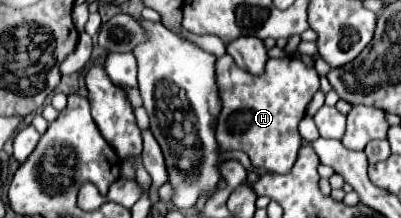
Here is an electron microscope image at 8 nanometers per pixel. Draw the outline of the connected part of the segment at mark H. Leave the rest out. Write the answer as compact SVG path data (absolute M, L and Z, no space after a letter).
M229 55L217 59L217 83L223 101L223 109L217 121L217 141L225 151L245 151L251 159L253 167L263 167L273 173L289 173L295 163L297 151L301 147L301 137L297 131L299 121L305 117L305 109L313 95L319 91L319 75L315 67L307 67L303 59L283 57L283 59L269 59L263 75L253 75L243 71L235 65Z

